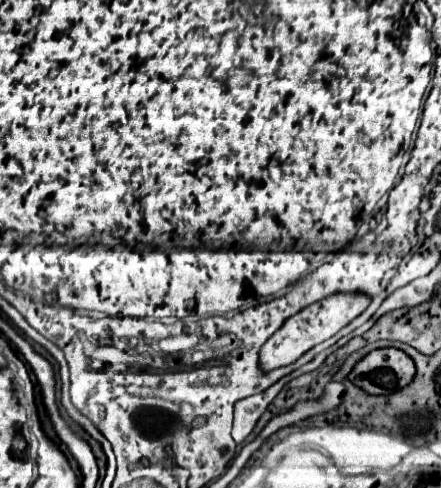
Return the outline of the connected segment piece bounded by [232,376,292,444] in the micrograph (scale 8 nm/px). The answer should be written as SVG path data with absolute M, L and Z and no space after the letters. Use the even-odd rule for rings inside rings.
M290 376L282 378L276 384L272 384L268 390L236 402L236 406L234 406L234 424L232 424L232 438L238 444L252 432L252 428L258 422L258 418L268 408L268 404L276 398L276 394L282 390L282 386L286 384L286 380L292 380L292 378Z

